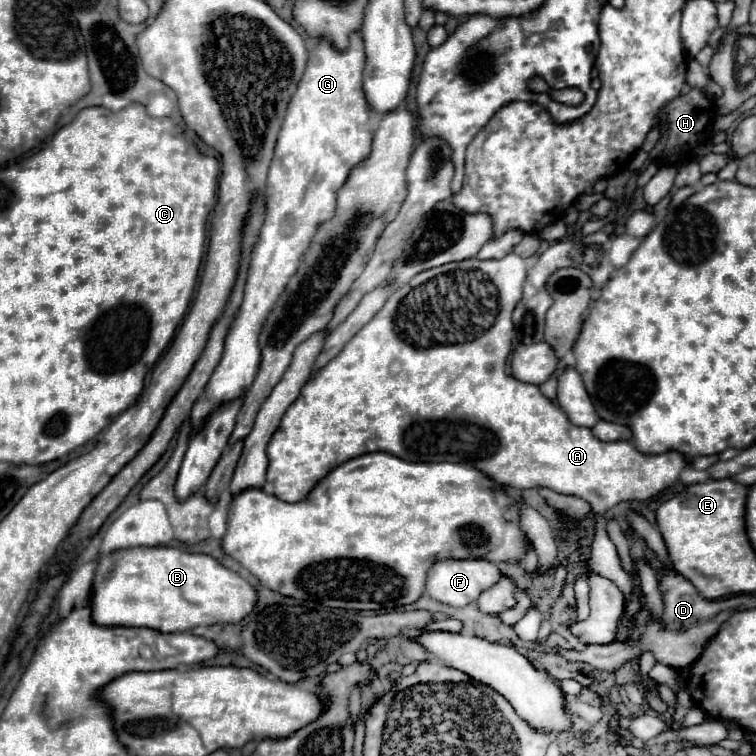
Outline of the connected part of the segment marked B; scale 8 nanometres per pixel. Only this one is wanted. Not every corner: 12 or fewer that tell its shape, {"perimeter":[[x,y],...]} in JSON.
{"perimeter":[[137,547],[99,563],[97,625],[239,623],[259,601],[211,555]]}

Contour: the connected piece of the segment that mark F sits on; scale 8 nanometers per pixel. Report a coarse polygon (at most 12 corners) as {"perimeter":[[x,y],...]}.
{"perimeter":[[443,559],[427,571],[425,591],[465,607],[497,583],[487,559]]}

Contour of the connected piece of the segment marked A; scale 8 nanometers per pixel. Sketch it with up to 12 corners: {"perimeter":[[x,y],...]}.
{"perimeter":[[525,261],[399,285],[305,383],[267,481],[367,451],[583,497],[589,573],[631,597],[605,507],[689,467],[505,373]]}

